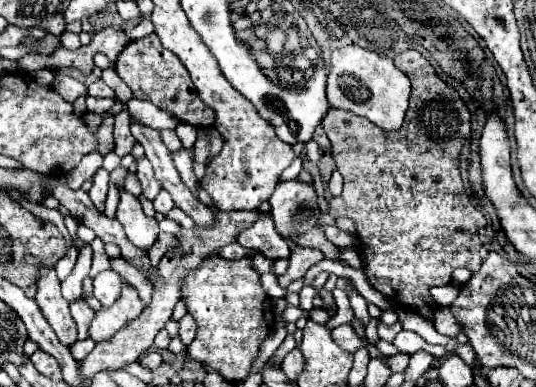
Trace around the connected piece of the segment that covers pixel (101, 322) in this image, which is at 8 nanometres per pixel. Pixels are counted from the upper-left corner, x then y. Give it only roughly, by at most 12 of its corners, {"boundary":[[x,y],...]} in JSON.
{"boundary":[[124,285],[112,307],[102,307],[88,331],[96,343],[138,319],[144,305]]}

